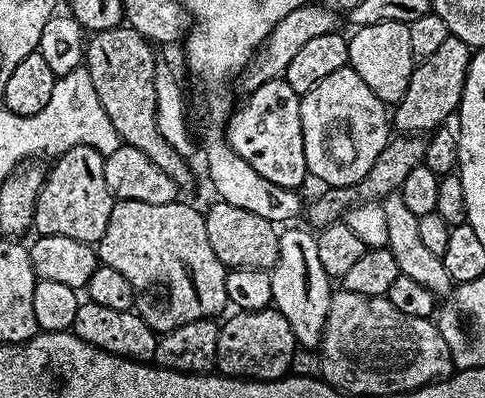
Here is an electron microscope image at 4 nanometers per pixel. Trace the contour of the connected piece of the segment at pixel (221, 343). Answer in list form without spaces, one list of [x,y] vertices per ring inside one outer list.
[[[274,306],[254,310],[237,311],[236,316],[219,325],[216,368],[219,375],[247,378],[249,380],[281,380],[289,375],[291,359],[298,347],[290,322]]]

